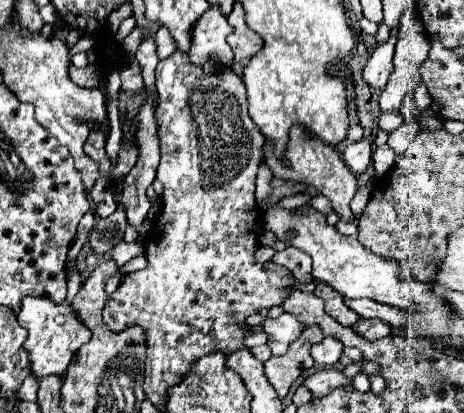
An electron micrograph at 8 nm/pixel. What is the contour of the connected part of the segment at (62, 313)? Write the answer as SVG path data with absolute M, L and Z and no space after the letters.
M31 296L23 298L23 306L21 306L21 312L19 312L17 320L29 332L27 342L23 344L23 348L29 354L31 374L39 380L43 376L51 376L51 374L65 376L67 368L75 360L77 350L83 344L87 344L89 338L91 338L91 332L87 332L87 328L83 328L81 320L75 316L69 302L51 304L51 300L47 300L45 296L41 296L41 298L31 298Z

